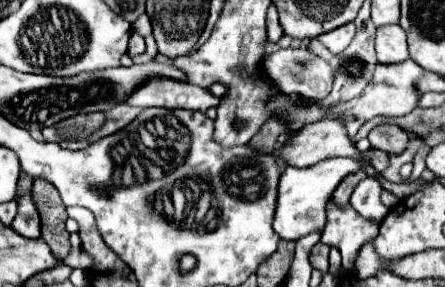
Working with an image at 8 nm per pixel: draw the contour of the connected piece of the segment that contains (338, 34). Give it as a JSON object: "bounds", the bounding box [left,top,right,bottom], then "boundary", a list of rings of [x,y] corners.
{"bounds":[319,23,355,53],"boundary":[[[345,23],[333,31],[327,31],[319,37],[319,41],[331,51],[331,53],[341,53],[353,39],[355,35],[355,23]]]}

